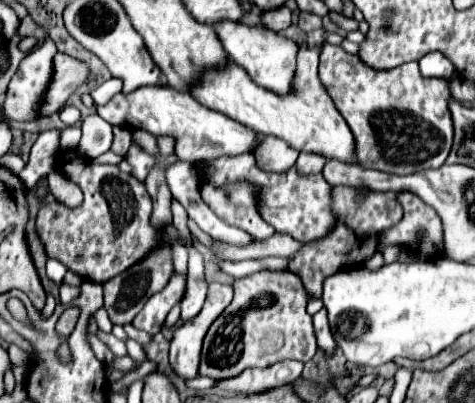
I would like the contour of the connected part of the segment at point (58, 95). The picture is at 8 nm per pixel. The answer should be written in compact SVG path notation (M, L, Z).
M55 53L53 77L39 103L39 117L47 117L47 115L53 115L55 111L63 109L69 95L85 81L87 81L85 63L75 61L73 57L65 55L65 53Z

